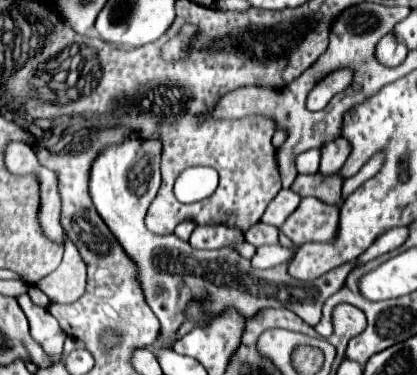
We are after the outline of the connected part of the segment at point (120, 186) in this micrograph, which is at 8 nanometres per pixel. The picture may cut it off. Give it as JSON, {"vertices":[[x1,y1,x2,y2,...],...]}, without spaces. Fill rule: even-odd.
{"vertices":[[134,137,134,139,124,139,118,145,106,145,96,155,96,159,90,167,88,193,92,197,92,203,98,211,98,215,104,219,104,223,116,235,116,239,120,241,124,251,134,259,134,263,138,267,138,275,140,275,140,285,144,289,144,297,146,297,148,305,152,307,152,311,156,313,156,317,160,319,162,339,164,339,164,335,172,335,184,323,184,309,188,309,188,301,198,301,200,305,204,305,204,309,208,309,208,325,228,307,234,307,242,317,248,317,248,319,266,307,286,307,286,309,294,311,300,319,304,319,308,325,312,325,312,327,318,325,318,321,322,317,322,305,326,301,326,291,330,297,342,289,348,273,356,265,356,259,352,263,344,263,344,265,328,271,328,275,322,277,324,281,320,279,316,283,304,283,304,281,292,279,286,271,286,265,278,265,278,267,262,271,262,269,254,269,252,263,248,259,240,257,234,249,198,251,198,249,192,249,192,245,188,241,182,241,176,235,156,235,146,229,144,217,146,217,150,201,156,197,160,183,162,183,160,161,162,161,162,141,160,139]]}

